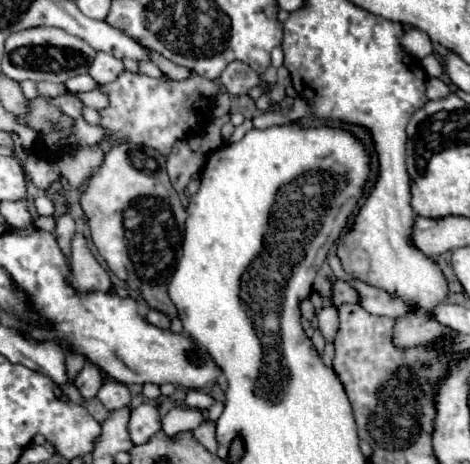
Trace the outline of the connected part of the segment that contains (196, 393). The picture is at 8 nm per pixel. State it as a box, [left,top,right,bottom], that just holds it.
[186,390,214,410]

